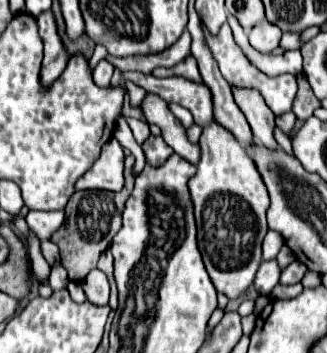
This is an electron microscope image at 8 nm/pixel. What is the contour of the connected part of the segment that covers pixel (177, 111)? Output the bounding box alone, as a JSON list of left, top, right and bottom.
[170,104,194,130]

